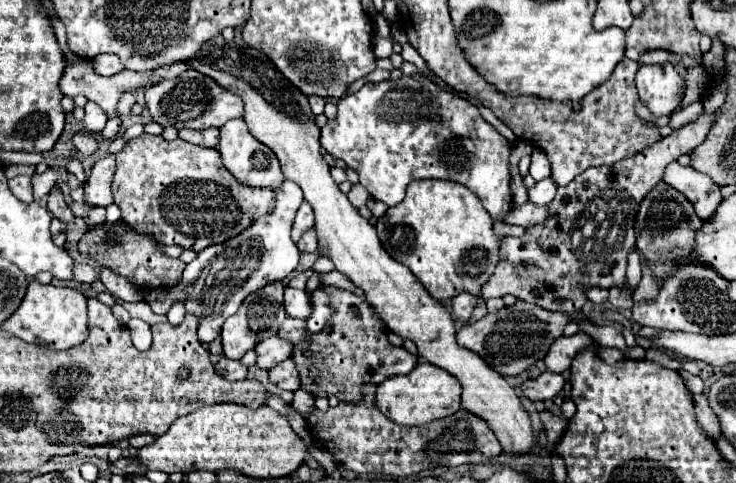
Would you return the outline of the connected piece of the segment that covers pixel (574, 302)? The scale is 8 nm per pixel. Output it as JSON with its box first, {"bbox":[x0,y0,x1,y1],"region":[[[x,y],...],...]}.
{"bbox":[480,114,714,312],"region":[[[702,114],[696,122],[686,124],[680,130],[674,130],[670,136],[662,138],[660,142],[644,148],[644,152],[624,158],[608,168],[588,168],[572,184],[558,188],[554,200],[550,202],[552,214],[544,224],[536,224],[532,228],[526,228],[526,232],[520,238],[504,238],[500,242],[500,260],[496,264],[494,274],[484,284],[480,298],[500,298],[506,294],[516,296],[518,300],[526,300],[532,304],[538,304],[546,310],[556,312],[578,312],[588,302],[586,290],[596,288],[622,288],[626,284],[626,260],[628,254],[636,248],[636,234],[634,234],[634,220],[636,220],[636,208],[640,208],[640,200],[656,188],[656,184],[662,182],[662,176],[666,172],[666,166],[672,160],[678,160],[678,156],[692,152],[708,134],[710,124],[714,122],[714,114]]]}

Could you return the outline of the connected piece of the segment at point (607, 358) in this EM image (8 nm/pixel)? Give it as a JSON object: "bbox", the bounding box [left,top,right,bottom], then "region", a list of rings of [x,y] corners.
{"bbox":[598,346,624,364],"region":[[[598,346],[598,356],[600,356],[606,364],[616,364],[618,360],[624,358],[624,354],[622,354],[620,350],[616,350],[616,348],[602,348],[602,346]]]}

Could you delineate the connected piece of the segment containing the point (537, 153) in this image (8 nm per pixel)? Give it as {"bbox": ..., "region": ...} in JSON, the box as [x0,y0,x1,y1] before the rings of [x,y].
{"bbox":[530,148,550,180],"region":[[[534,148],[532,152],[532,164],[530,164],[530,176],[534,180],[544,180],[550,176],[550,162],[544,156],[544,152],[540,148]]]}

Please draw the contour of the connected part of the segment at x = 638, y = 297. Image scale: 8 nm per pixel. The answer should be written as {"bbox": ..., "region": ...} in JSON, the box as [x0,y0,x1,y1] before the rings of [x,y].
{"bbox":[632,259,658,304],"region":[[[646,259],[641,261],[642,279],[638,287],[634,290],[632,298],[635,304],[654,300],[658,294],[658,285],[652,276]]]}

